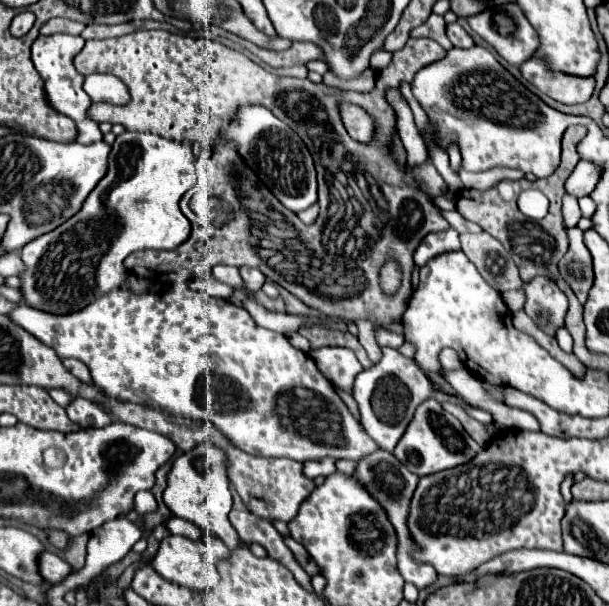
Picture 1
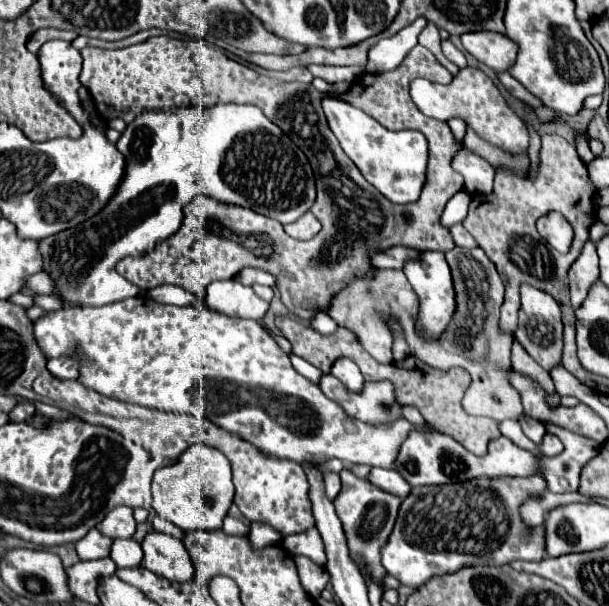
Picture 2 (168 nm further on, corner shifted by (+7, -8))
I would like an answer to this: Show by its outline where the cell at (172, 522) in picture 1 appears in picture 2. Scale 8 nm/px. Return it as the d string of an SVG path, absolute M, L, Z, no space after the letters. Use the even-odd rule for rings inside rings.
M119 505L111 513L107 513L107 517L97 525L97 529L111 539L117 539L117 537L131 539L135 535L135 525L137 523L133 519L133 509L127 505Z

